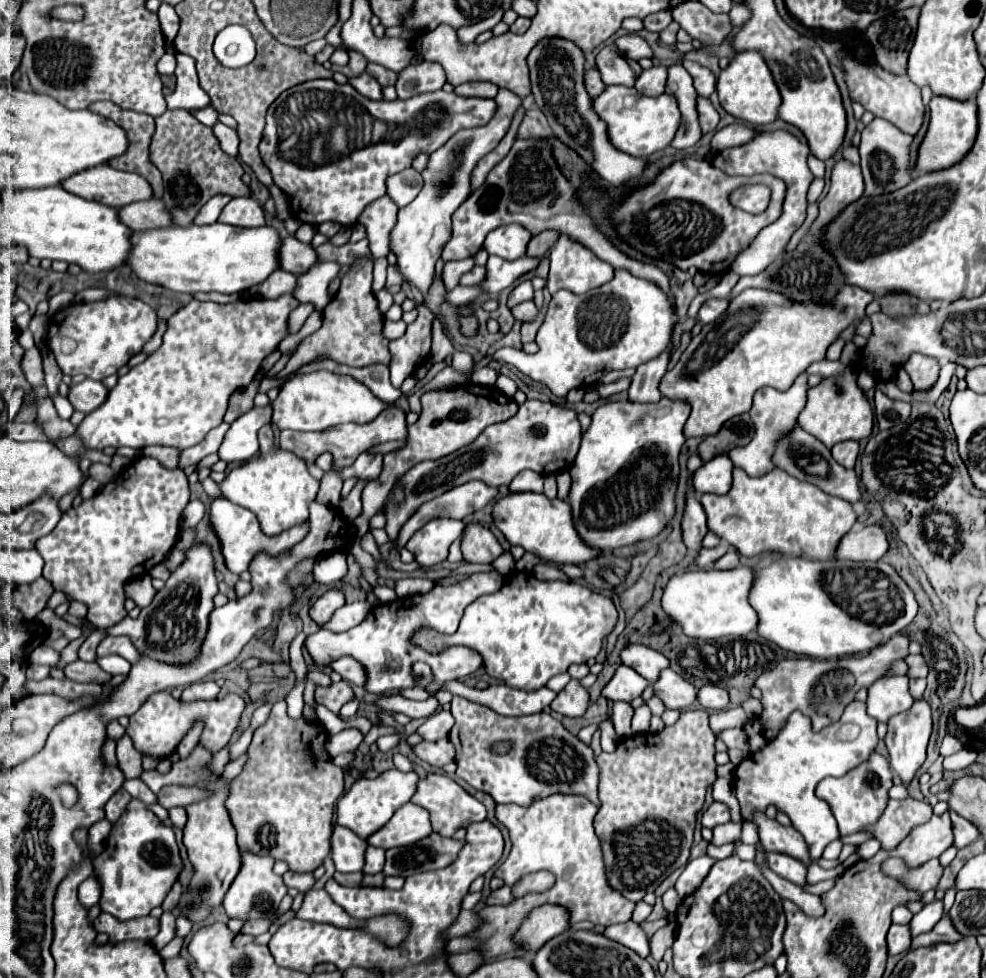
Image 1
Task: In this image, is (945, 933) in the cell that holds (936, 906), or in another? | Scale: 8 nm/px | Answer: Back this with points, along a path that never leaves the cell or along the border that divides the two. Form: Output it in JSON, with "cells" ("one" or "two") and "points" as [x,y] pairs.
{"cells":"two","points":[[913,937],[931,931],[944,915]]}

